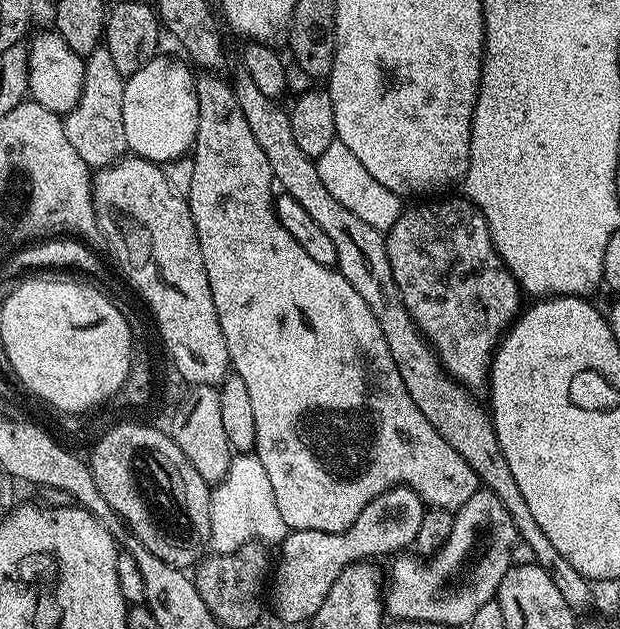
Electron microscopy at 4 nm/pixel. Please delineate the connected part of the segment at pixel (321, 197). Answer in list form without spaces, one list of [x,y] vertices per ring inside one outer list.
[[[243,67],[237,68],[237,73],[230,77],[230,84],[234,95],[238,99],[238,107],[242,107],[242,115],[246,115],[246,123],[254,139],[258,139],[258,147],[270,162],[275,184],[280,185],[283,192],[290,199],[296,200],[306,210],[306,215],[330,235],[336,251],[335,268],[366,299],[370,311],[374,311],[374,319],[378,319],[378,327],[386,335],[386,347],[390,347],[390,355],[394,355],[394,363],[402,375],[402,383],[406,383],[406,391],[410,391],[410,399],[414,399],[414,407],[430,419],[430,427],[474,467],[481,486],[487,492],[498,495],[502,499],[502,507],[510,514],[510,523],[514,523],[516,536],[527,543],[534,551],[536,564],[550,575],[554,587],[562,594],[562,599],[573,611],[581,611],[592,601],[592,589],[588,578],[584,577],[566,558],[554,548],[554,543],[542,531],[542,527],[535,521],[526,498],[522,495],[514,474],[510,471],[510,463],[506,463],[506,455],[502,455],[502,447],[496,438],[496,428],[492,425],[489,410],[484,409],[476,402],[477,394],[467,385],[455,381],[444,369],[444,364],[436,358],[436,353],[428,341],[420,334],[420,328],[414,323],[406,303],[402,303],[402,295],[398,291],[398,283],[394,281],[394,271],[390,271],[390,255],[386,255],[385,234],[379,229],[370,227],[363,219],[358,219],[354,211],[349,211],[326,191],[322,184],[322,175],[318,175],[315,160],[306,155],[298,147],[294,139],[294,130],[290,127],[289,110],[280,106],[281,102],[275,97],[265,95],[255,85],[254,79]]]

